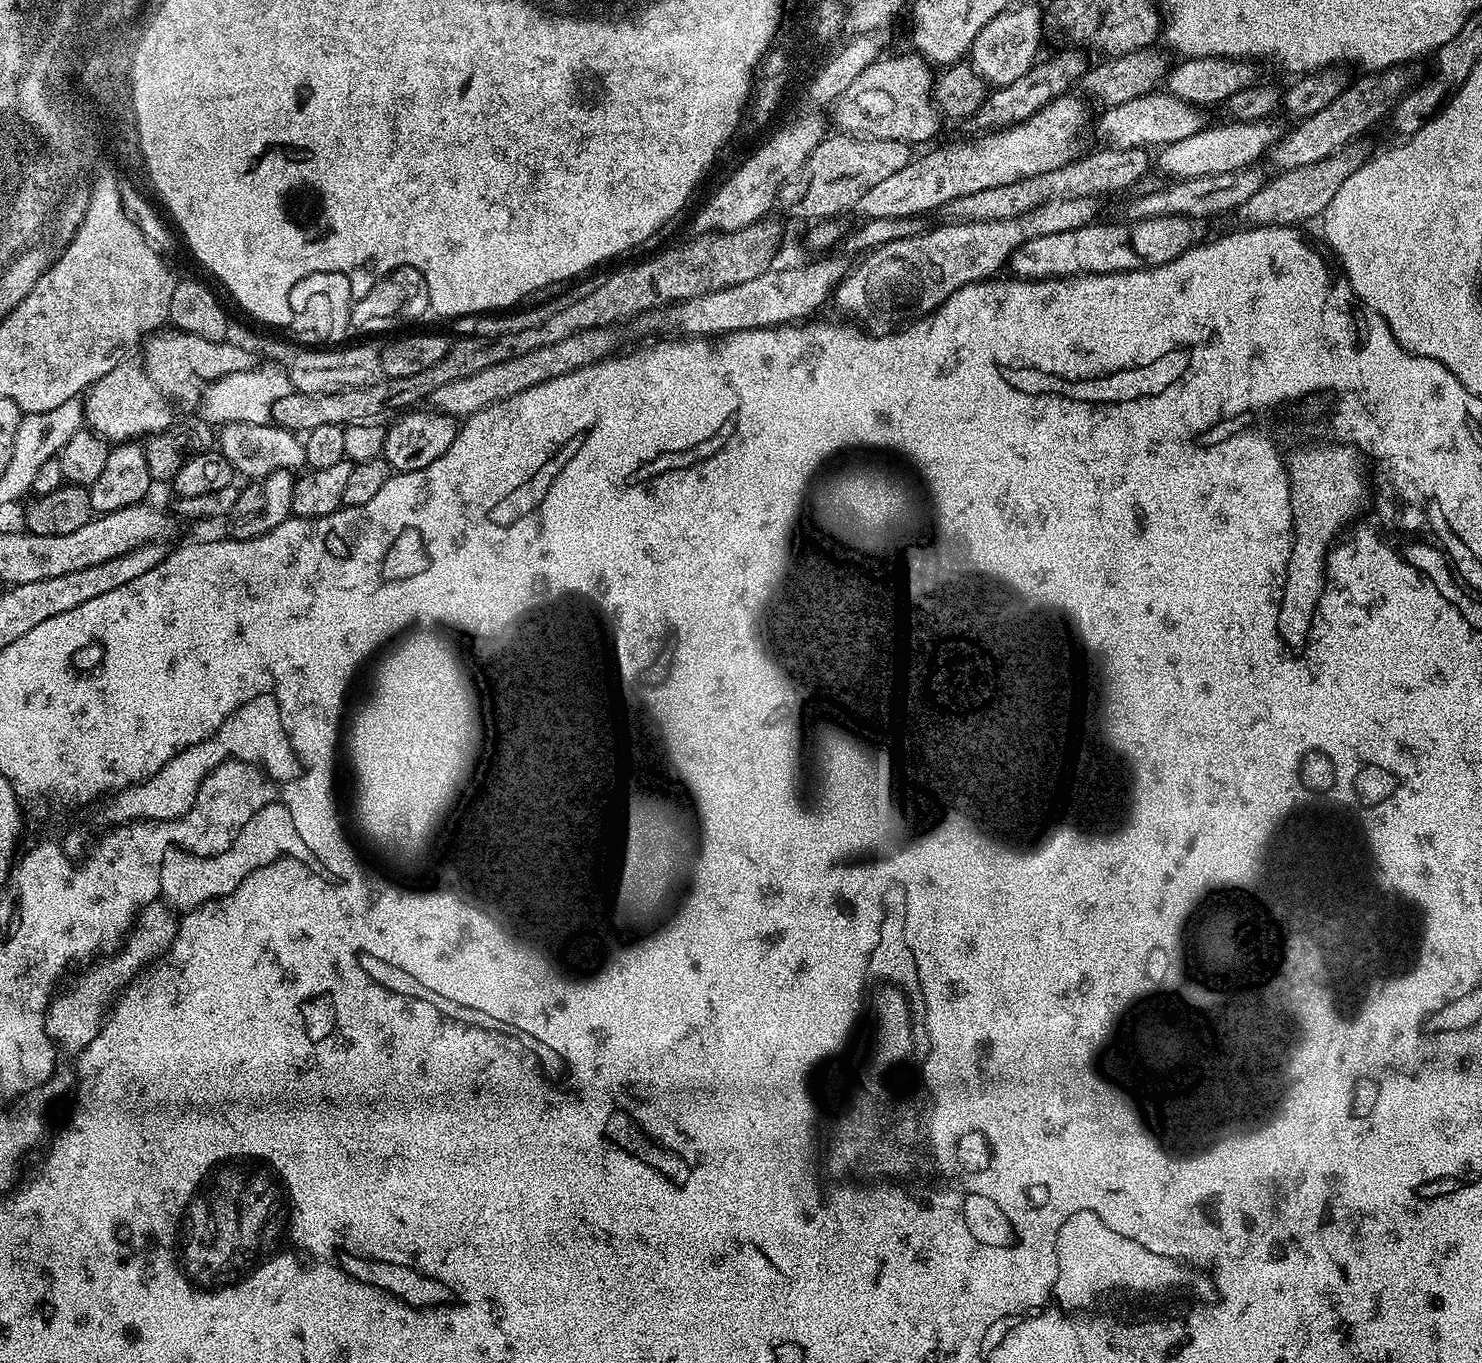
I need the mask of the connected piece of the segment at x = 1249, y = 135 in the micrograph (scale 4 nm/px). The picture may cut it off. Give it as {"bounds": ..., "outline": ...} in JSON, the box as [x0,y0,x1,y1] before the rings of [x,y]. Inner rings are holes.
{"bounds":[1154,118,1282,182],"outline":[[[1267,118],[1254,122],[1225,122],[1226,124],[1216,124],[1213,128],[1211,128],[1211,126],[1205,126],[1200,132],[1192,134],[1190,137],[1182,139],[1182,141],[1176,141],[1173,144],[1167,144],[1161,147],[1154,156],[1155,167],[1157,164],[1166,175],[1172,176],[1168,178],[1176,182],[1188,180],[1191,176],[1226,174],[1227,172],[1238,170],[1239,168],[1253,167],[1253,165],[1257,163],[1256,159],[1258,159],[1263,152],[1264,155],[1271,153],[1272,148],[1280,141],[1282,128],[1279,128],[1276,124],[1271,124],[1272,122],[1271,119]]]}

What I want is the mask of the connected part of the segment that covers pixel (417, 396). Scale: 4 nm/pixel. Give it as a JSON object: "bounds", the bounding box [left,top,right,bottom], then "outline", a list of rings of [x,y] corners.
{"bounds":[271,218,784,434],"outline":[[[765,218],[733,232],[702,232],[693,235],[693,240],[677,248],[668,248],[641,264],[620,268],[613,276],[606,277],[597,288],[570,301],[565,308],[550,313],[541,324],[533,328],[520,328],[505,336],[464,336],[461,340],[453,339],[442,362],[434,362],[434,366],[418,374],[410,374],[410,378],[385,378],[374,382],[374,386],[347,388],[334,394],[307,396],[293,390],[274,404],[271,423],[297,434],[306,434],[318,426],[366,424],[384,418],[380,416],[388,416],[391,412],[400,414],[423,405],[428,396],[438,390],[438,386],[446,386],[446,382],[455,382],[457,378],[470,378],[470,374],[478,374],[478,370],[486,370],[486,366],[510,362],[510,358],[530,354],[530,350],[538,350],[540,346],[554,346],[556,342],[562,342],[562,338],[570,338],[582,330],[616,326],[619,320],[631,321],[651,308],[698,298],[726,286],[736,286],[738,282],[750,282],[750,278],[758,278],[758,274],[766,274],[773,267],[775,260],[772,259],[780,248],[784,232],[779,222],[772,219]]]}

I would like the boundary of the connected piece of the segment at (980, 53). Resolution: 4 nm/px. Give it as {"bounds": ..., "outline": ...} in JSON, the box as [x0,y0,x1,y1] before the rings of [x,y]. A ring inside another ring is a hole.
{"bounds":[970,4,1044,85],"outline":[[[1032,4],[1015,5],[996,15],[978,32],[978,37],[972,43],[970,62],[989,85],[1009,85],[1015,79],[1024,77],[1037,61],[1042,30],[1044,23],[1041,8]]]}

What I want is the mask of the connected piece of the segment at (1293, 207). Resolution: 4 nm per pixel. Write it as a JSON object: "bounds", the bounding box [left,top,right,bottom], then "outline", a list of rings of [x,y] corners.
{"bounds":[1238,142,1370,226],"outline":[[[1353,142],[1342,146],[1334,154],[1314,162],[1310,166],[1298,166],[1289,172],[1280,172],[1276,177],[1265,179],[1262,190],[1258,194],[1246,198],[1238,209],[1240,224],[1244,226],[1259,226],[1261,224],[1287,224],[1289,226],[1303,225],[1303,220],[1319,217],[1330,206],[1330,198],[1338,194],[1338,186],[1361,168],[1370,158],[1370,151],[1364,142]]]}

